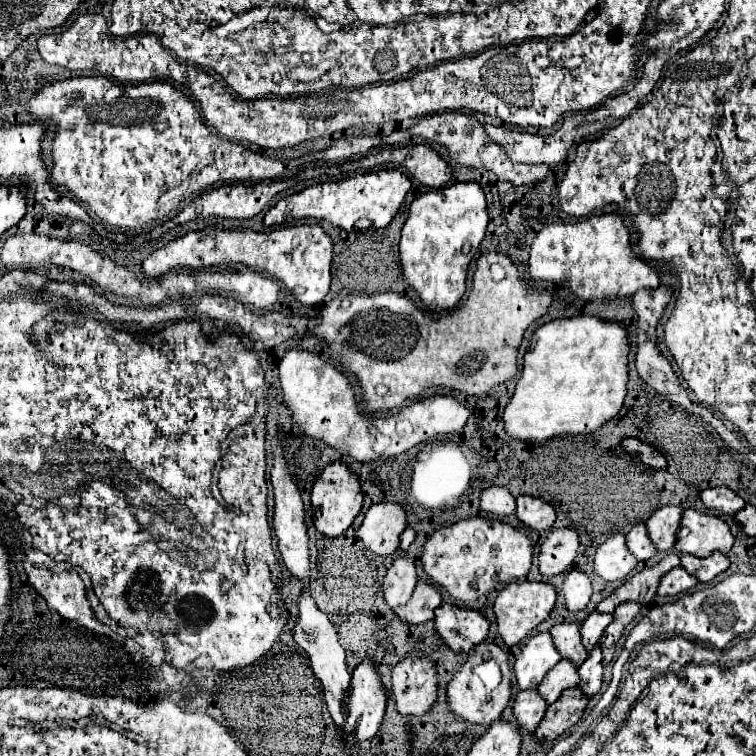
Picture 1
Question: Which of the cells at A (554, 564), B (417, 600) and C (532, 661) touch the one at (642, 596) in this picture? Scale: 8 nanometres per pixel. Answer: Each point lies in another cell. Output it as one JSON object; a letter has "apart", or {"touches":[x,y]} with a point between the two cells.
{"A":"apart","B":"apart","C":"apart"}

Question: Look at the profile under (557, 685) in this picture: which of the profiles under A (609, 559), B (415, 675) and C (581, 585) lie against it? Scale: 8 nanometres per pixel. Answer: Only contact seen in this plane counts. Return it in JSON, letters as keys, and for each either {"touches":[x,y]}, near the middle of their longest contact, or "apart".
{"A":"apart","B":"apart","C":"apart"}

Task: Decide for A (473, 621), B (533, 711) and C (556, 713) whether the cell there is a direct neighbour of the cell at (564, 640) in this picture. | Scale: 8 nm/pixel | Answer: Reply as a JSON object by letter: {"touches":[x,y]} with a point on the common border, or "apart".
{"A":"apart","B":"apart","C":"apart"}

